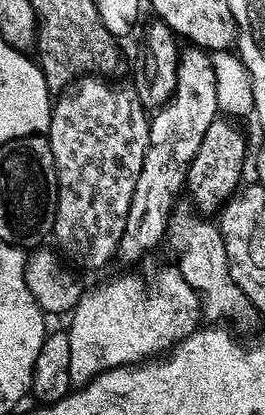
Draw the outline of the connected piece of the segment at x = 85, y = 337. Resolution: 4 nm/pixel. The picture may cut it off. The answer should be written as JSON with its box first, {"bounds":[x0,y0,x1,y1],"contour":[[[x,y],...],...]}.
{"bounds":[69,267,203,385],"contour":[[[175,267],[163,270],[151,284],[133,275],[123,275],[93,288],[92,291],[91,288],[84,290],[70,316],[69,377],[71,382],[82,385],[90,379],[95,379],[103,371],[112,371],[114,367],[134,365],[162,356],[170,352],[171,348],[185,337],[198,331],[203,318],[203,302],[199,300],[193,285],[189,285],[189,281],[185,281]]]}

